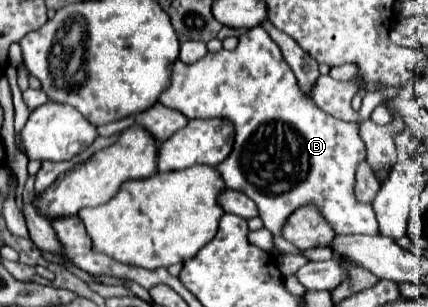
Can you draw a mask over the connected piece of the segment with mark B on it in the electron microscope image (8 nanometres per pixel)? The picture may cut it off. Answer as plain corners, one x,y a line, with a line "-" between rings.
262,26
250,28
246,34
242,34
238,38
238,46
232,52
208,52
204,58
192,64
176,60
172,66
170,86
168,90
164,90
164,94
160,94
158,102
172,110
180,110
190,120
222,116
234,122
234,150
220,166
216,166
216,170
220,172
228,188
244,192
256,202
264,226
274,236
280,234
286,218
306,204
314,204
336,234
378,234
378,222
372,206
358,202
354,196
356,168
366,158
366,148
358,134
358,124
344,122
322,112
310,98
300,92
296,78
282,58
278,44

